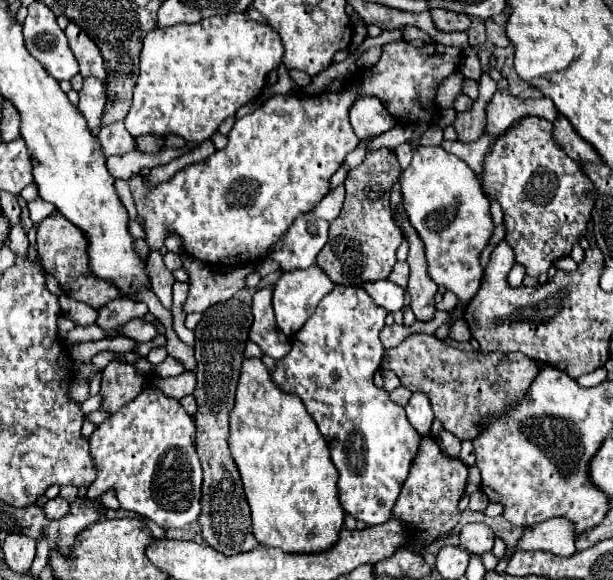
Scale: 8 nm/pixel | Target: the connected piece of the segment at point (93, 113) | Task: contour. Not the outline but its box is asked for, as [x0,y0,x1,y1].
[77,76,105,132]

